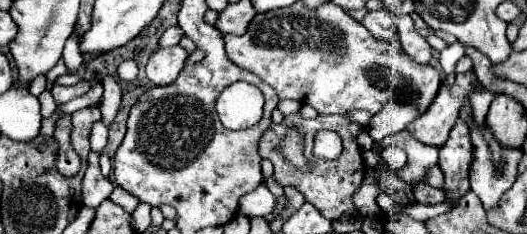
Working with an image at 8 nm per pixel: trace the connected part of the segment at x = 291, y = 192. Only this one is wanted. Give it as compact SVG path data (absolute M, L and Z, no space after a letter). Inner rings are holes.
M284 187L284 195L288 197L288 201L290 201L290 205L286 207L286 213L288 213L288 217L290 215L294 215L300 207L302 207L302 203L304 203L304 195L296 189L296 187Z

